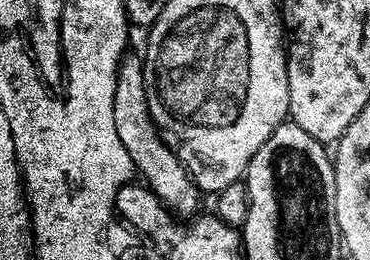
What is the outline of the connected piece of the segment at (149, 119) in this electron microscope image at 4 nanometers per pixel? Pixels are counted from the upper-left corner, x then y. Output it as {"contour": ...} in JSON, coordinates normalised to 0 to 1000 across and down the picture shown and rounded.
{"contour":[[[341,208],[316,265],[311,512],[322,512],[322,542],[332,542],[332,573],[343,573],[368,669],[384,673],[378,685],[443,773],[446,792],[481,835],[530,831],[538,812],[532,777],[549,765],[549,738],[511,673],[511,654],[486,604],[435,531],[435,508],[424,500],[424,473],[403,415],[405,377],[408,335],[397,315],[384,215]]]}

